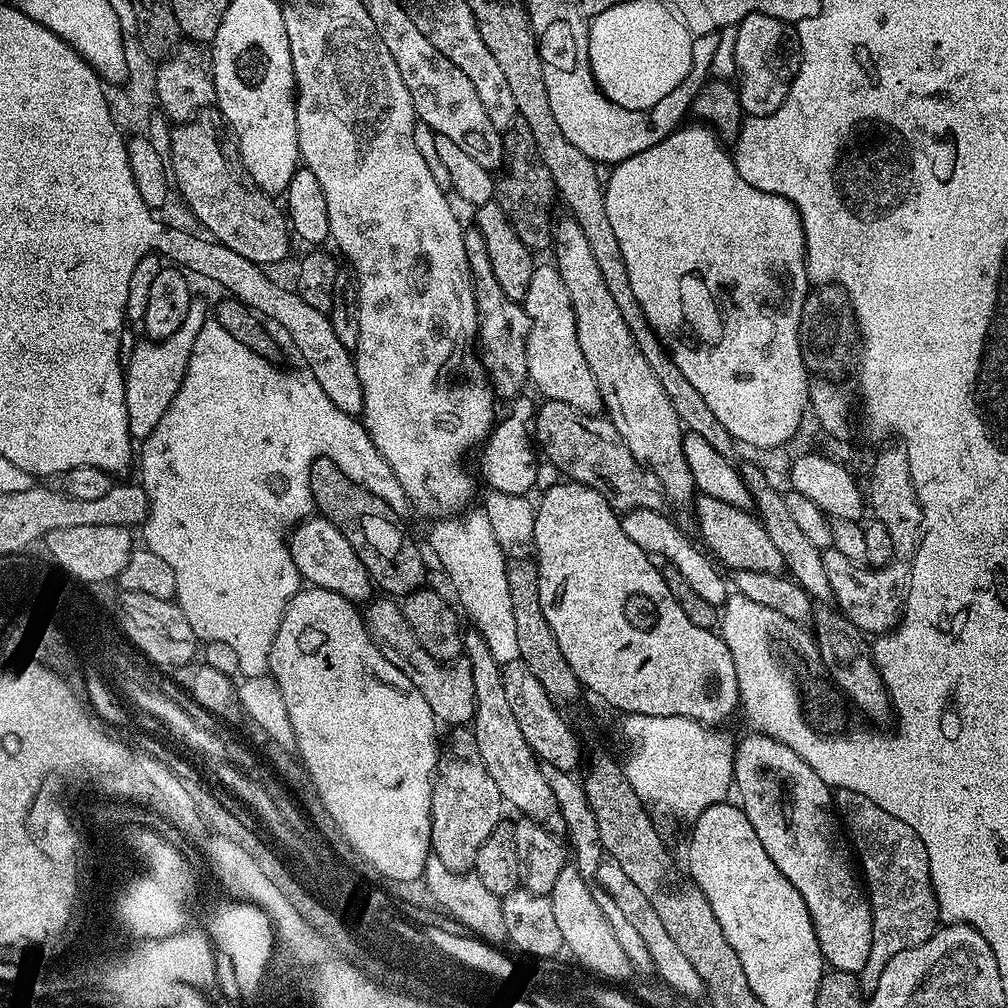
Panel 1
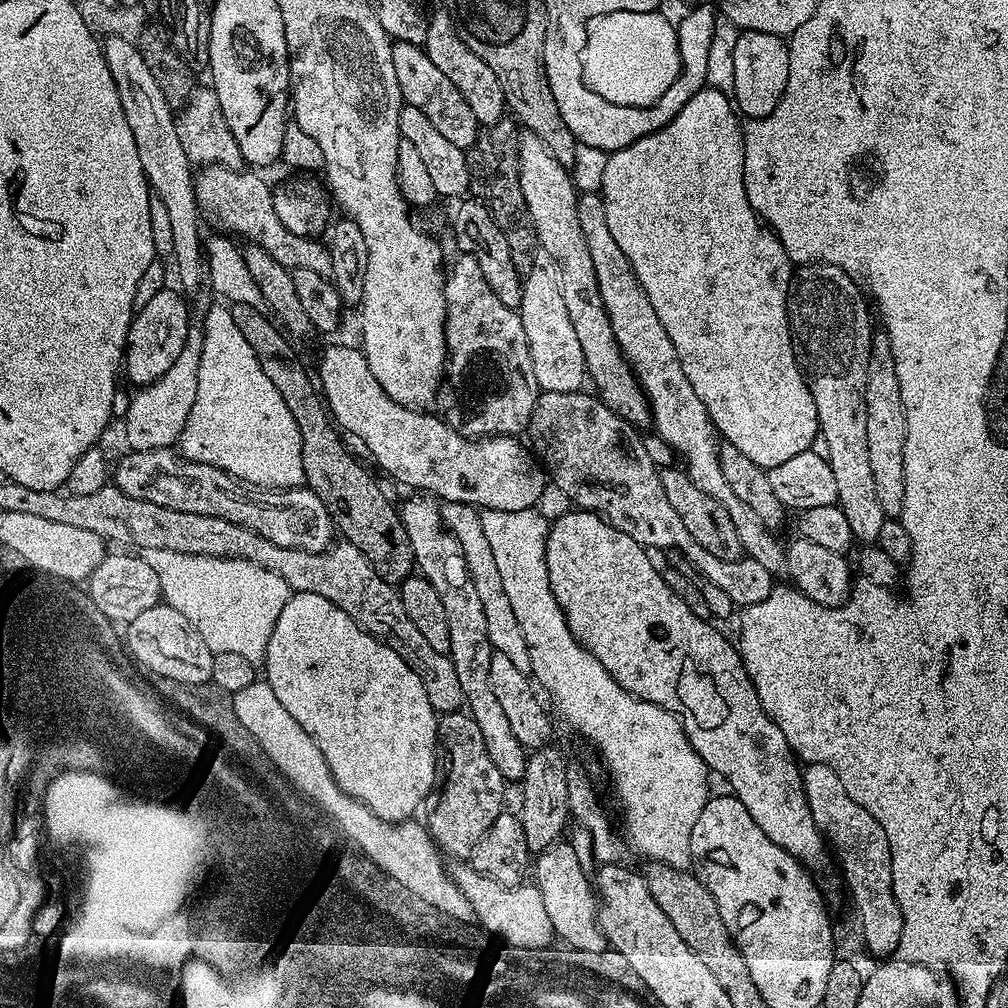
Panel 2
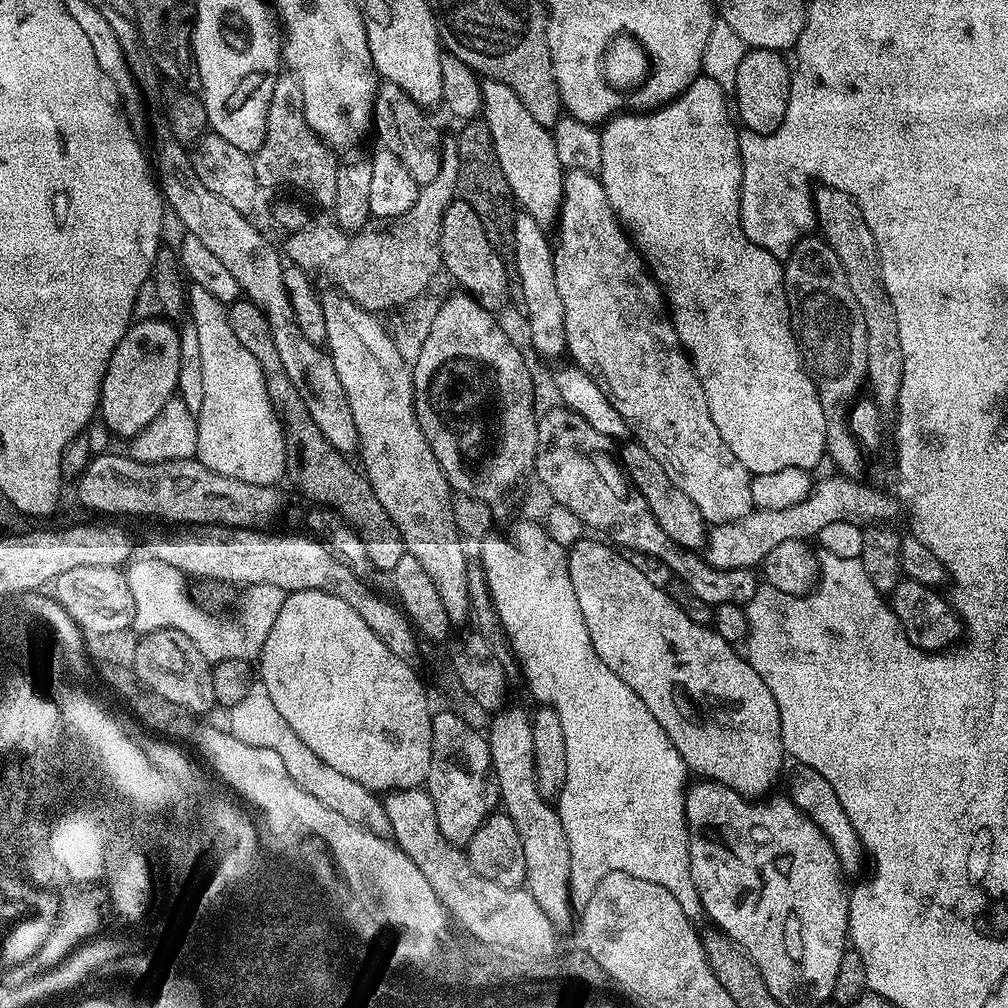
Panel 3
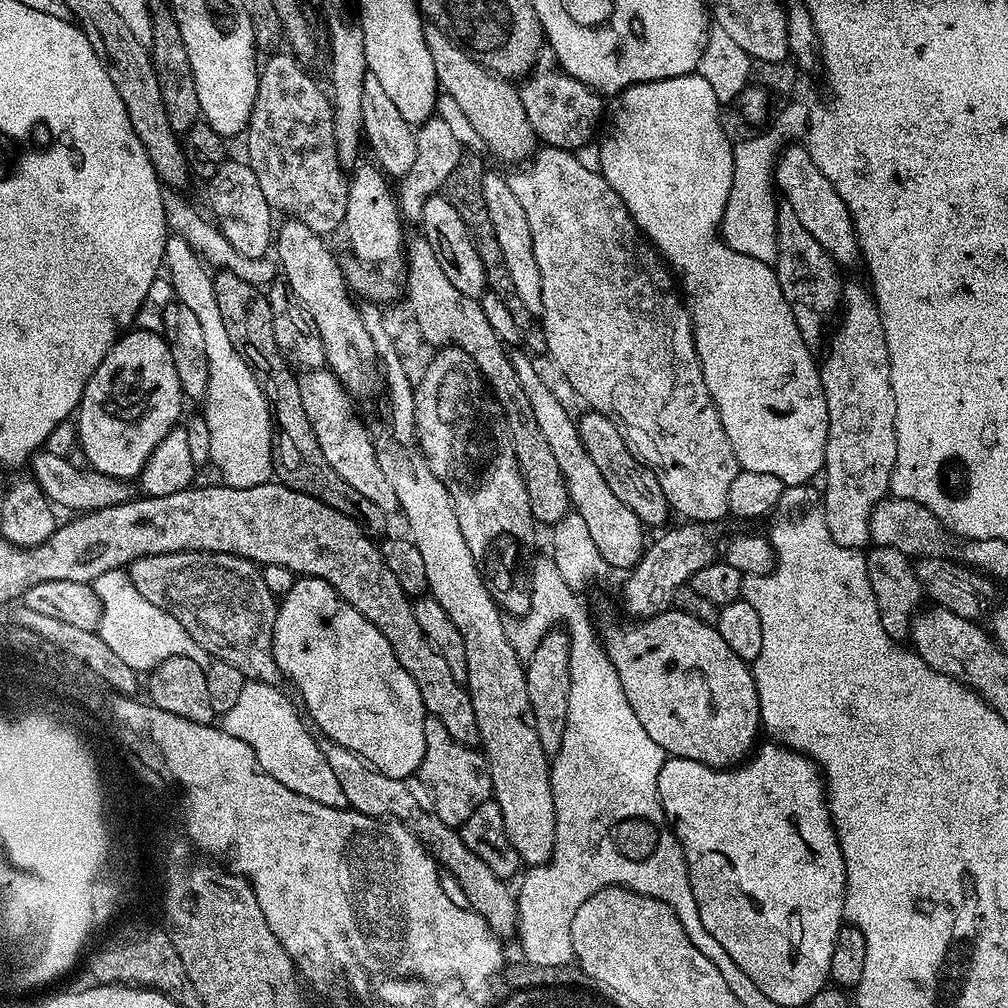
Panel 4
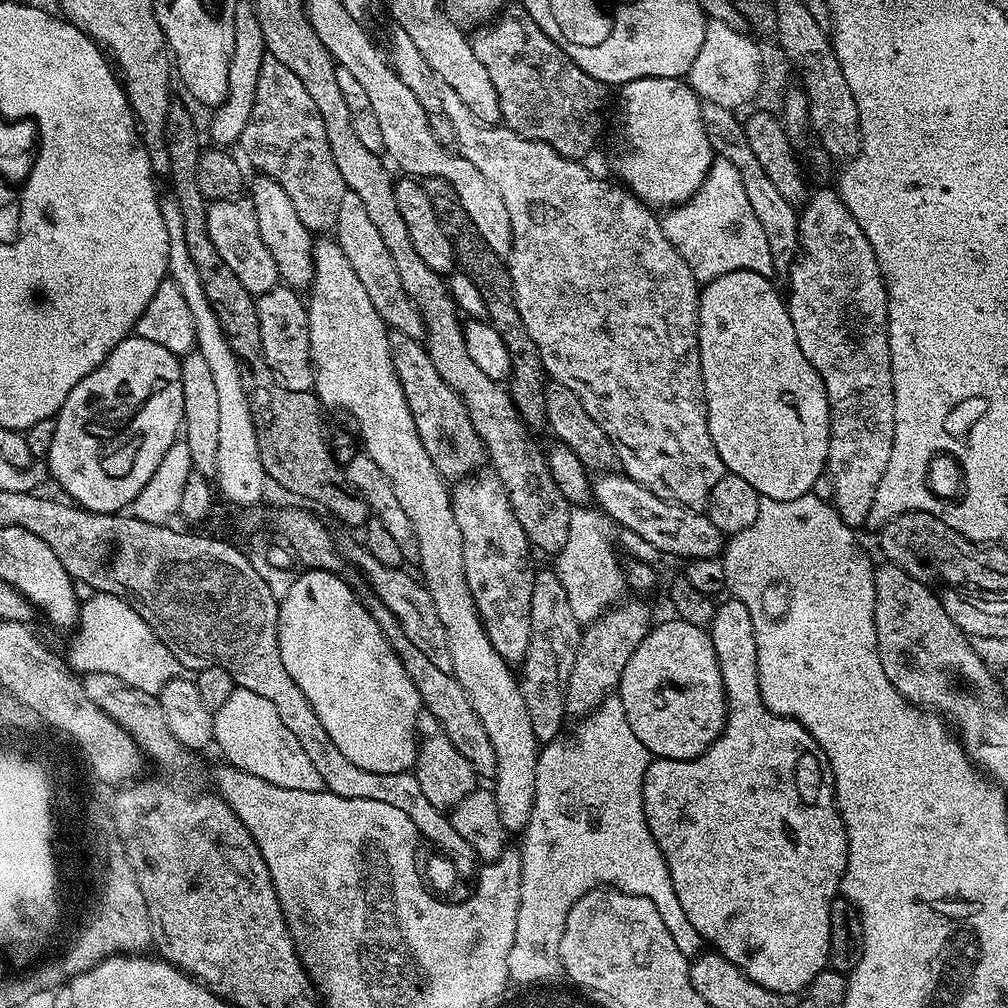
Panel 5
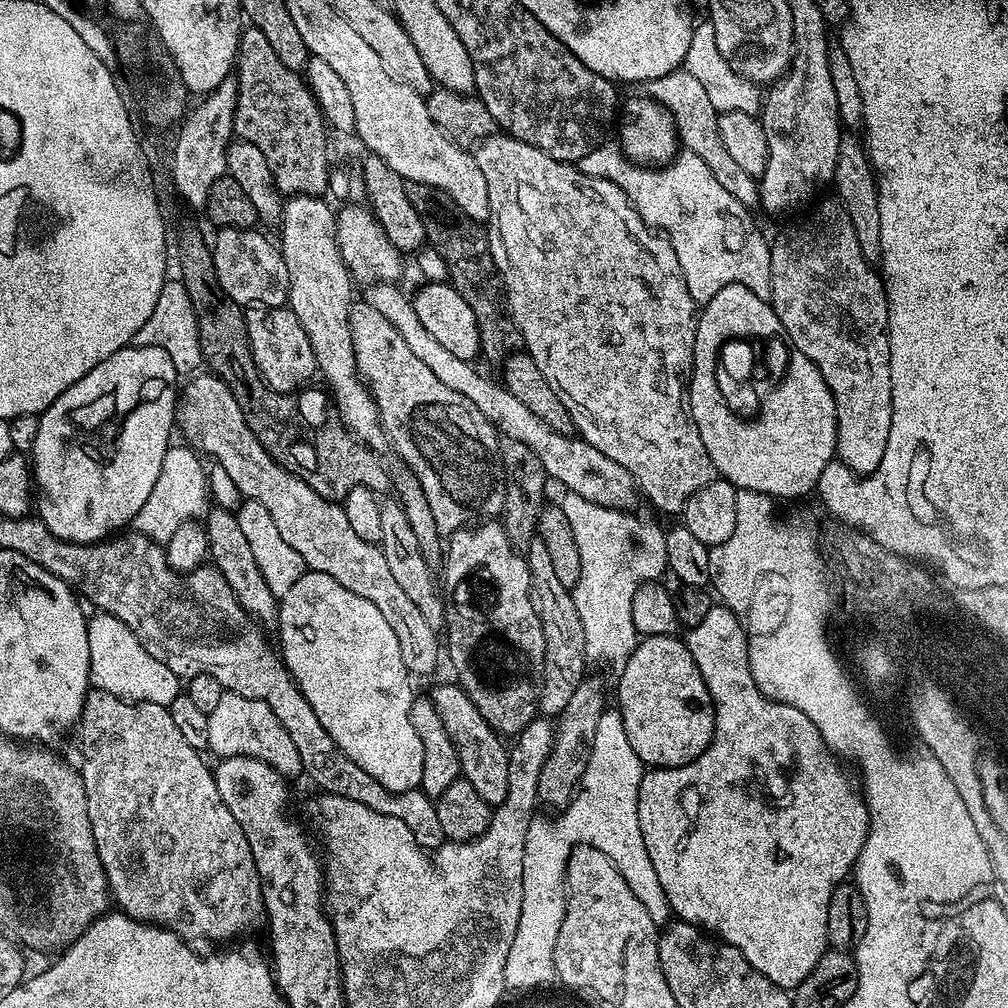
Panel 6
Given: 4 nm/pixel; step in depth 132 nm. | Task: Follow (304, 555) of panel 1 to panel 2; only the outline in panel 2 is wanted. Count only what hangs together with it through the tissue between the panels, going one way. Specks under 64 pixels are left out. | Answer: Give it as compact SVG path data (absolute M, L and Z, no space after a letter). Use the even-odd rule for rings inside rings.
M159 448L149 452L129 451L114 464L114 484L130 498L138 498L142 502L154 502L154 506L162 506L170 510L178 510L186 514L198 514L210 518L222 518L226 522L234 522L243 528L257 532L262 538L274 542L279 548L301 548L307 552L323 552L329 547L334 536L334 525L328 515L326 506L318 494L311 492L307 486L285 488L283 490L250 490L249 485L237 480L229 472L215 468L209 464L199 464L188 460L179 451L172 448Z

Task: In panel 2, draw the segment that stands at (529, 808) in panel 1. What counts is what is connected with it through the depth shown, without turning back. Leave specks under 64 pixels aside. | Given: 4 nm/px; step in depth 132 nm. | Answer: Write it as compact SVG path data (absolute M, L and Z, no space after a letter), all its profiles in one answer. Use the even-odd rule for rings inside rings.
M416 494L413 500L408 500L399 509L400 520L404 523L406 534L410 538L412 547L412 559L419 575L434 586L442 606L446 609L446 622L450 622L450 650L448 655L454 662L454 670L458 673L458 682L462 682L462 694L466 701L467 711L478 722L478 730L482 730L482 738L486 742L486 750L490 758L494 758L494 766L503 774L505 781L523 781L524 771L528 765L526 749L514 738L514 729L510 726L510 721L506 719L506 714L502 711L502 706L494 694L494 689L490 686L490 662L494 651L490 642L490 634L486 630L486 614L482 610L482 598L478 598L478 590L474 587L474 578L468 569L468 560L464 556L464 551L460 543L452 537L452 533L444 527L444 519L440 516L440 509L437 501L432 498L425 498L423 495Z

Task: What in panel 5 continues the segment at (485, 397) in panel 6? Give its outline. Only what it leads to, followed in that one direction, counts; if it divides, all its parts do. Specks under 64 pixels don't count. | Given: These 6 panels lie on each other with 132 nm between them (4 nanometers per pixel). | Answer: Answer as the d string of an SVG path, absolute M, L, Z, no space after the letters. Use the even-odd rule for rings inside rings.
M345 191L342 206L338 209L338 218L334 229L334 239L342 246L342 254L350 258L350 266L354 266L354 274L362 281L370 302L374 302L374 310L378 310L384 323L392 332L401 332L418 341L424 340L424 323L420 312L412 305L412 299L402 290L402 282L398 279L398 269L394 266L394 258L390 258L390 250L386 250L386 242L382 242L382 234L365 207L362 206L358 194ZM619 471L595 477L594 500L613 525L620 527L621 524L626 531L633 532L633 537L654 546L657 553L685 556L689 562L695 562L719 557L726 547L725 533L720 532L703 511L658 498L658 494Z

